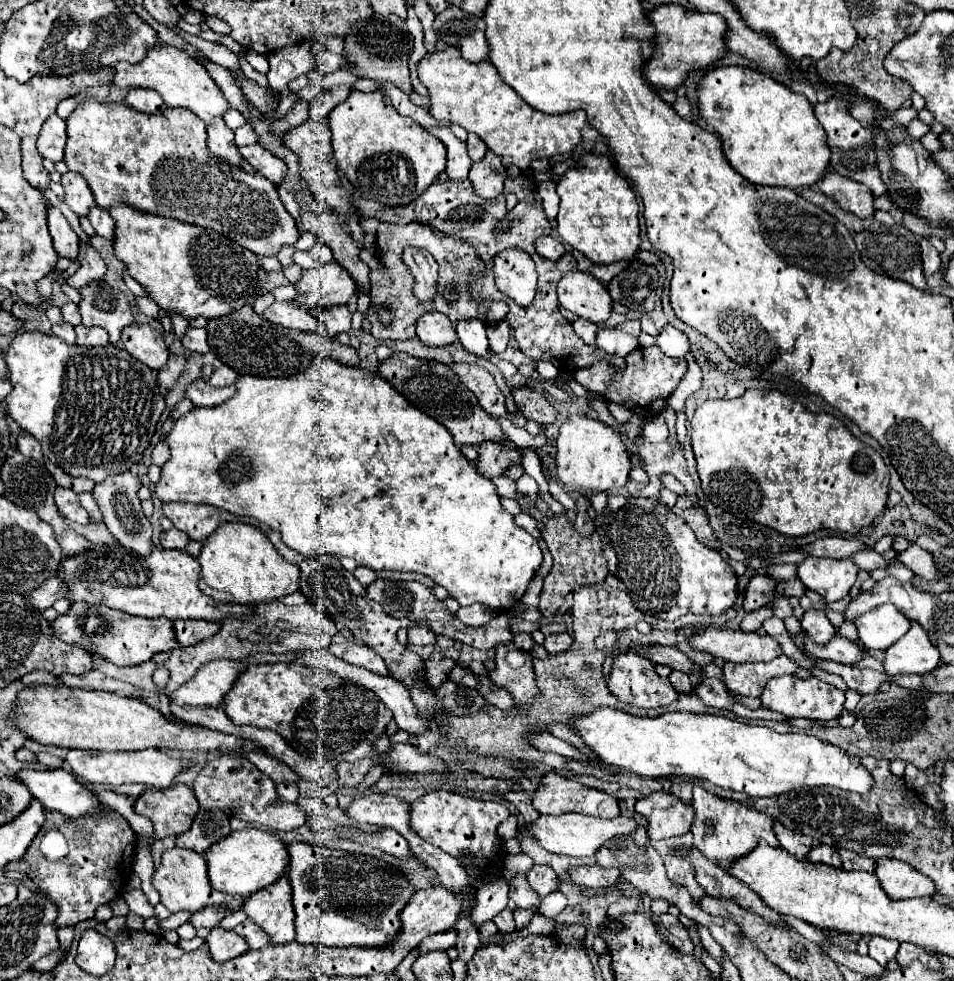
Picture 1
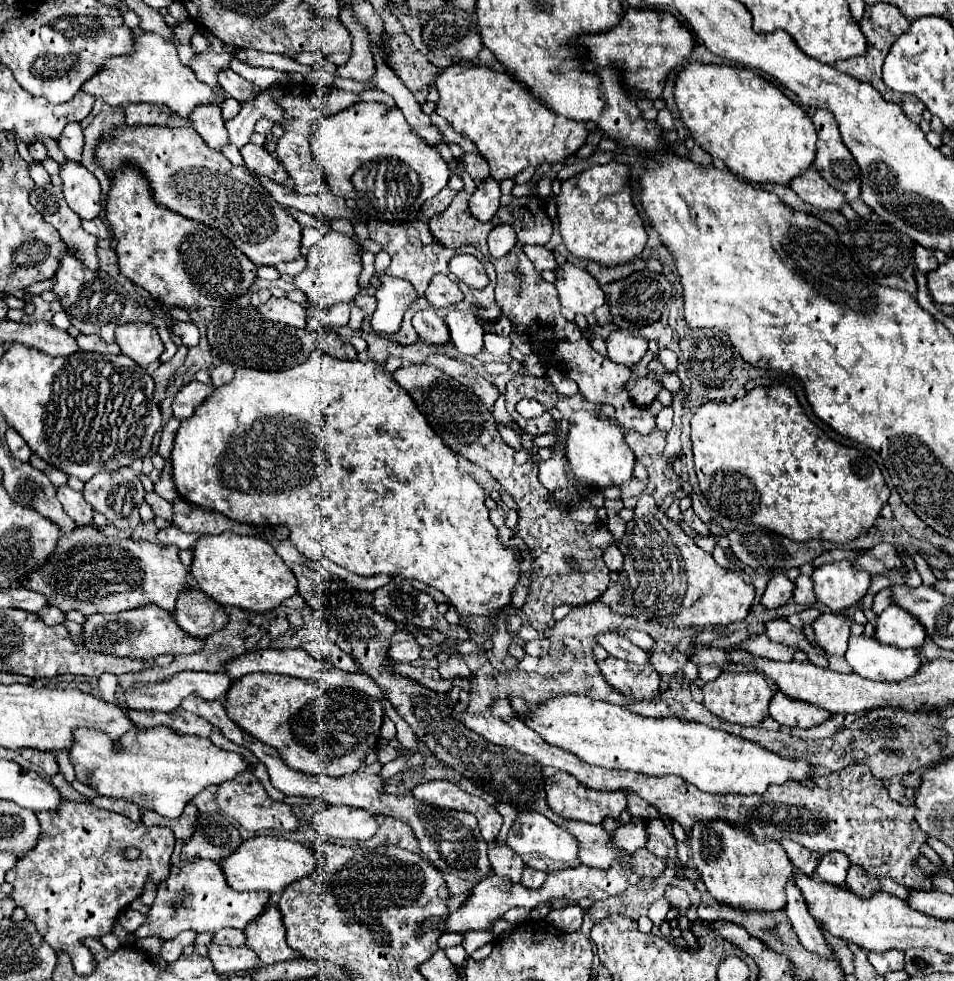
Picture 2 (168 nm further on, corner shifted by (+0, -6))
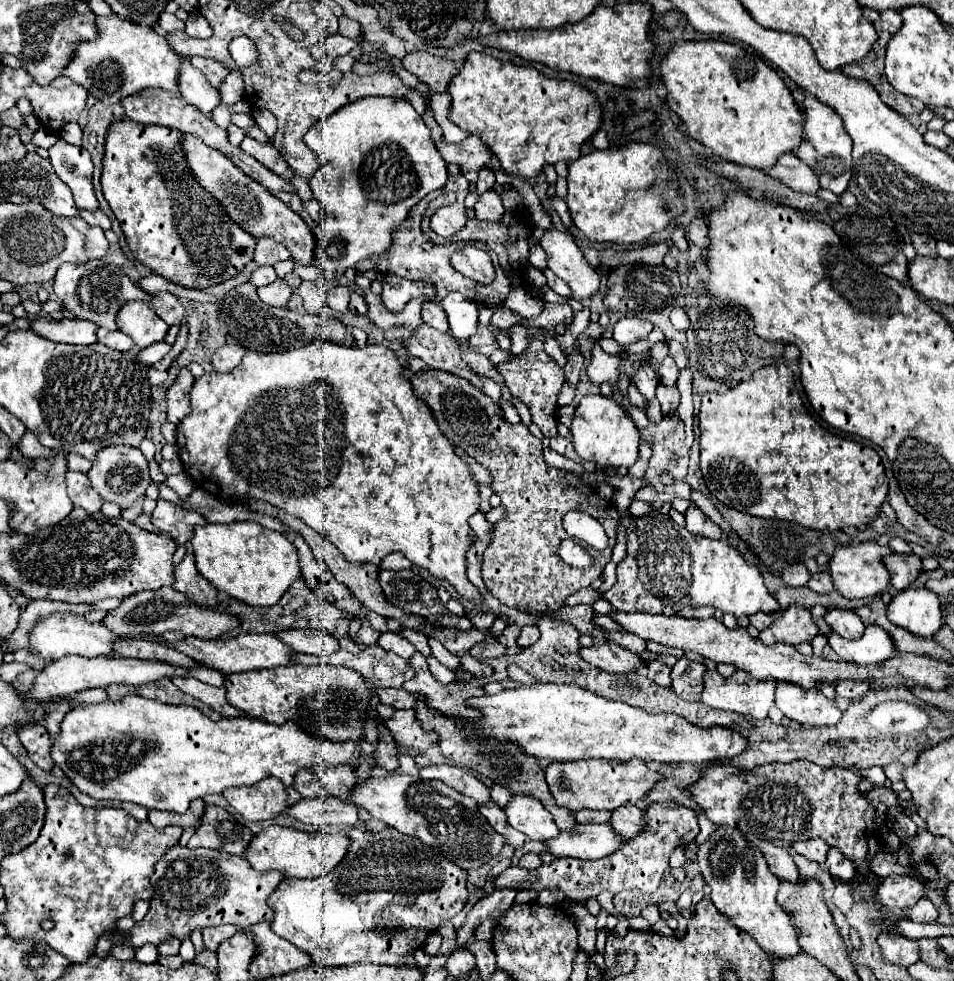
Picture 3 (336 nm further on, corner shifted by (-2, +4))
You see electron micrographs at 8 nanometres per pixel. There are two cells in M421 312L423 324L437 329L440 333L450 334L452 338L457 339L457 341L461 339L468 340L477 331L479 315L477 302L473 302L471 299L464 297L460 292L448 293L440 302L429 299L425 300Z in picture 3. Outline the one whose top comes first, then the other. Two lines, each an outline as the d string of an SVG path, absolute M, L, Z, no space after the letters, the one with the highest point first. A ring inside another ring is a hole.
M451 292L439 302L447 315L449 334L453 339L468 340L476 333L478 325L477 302L471 301L460 292Z
M425 300L422 305L422 322L433 329L437 329L440 333L449 334L449 323L447 315L439 302L435 300Z

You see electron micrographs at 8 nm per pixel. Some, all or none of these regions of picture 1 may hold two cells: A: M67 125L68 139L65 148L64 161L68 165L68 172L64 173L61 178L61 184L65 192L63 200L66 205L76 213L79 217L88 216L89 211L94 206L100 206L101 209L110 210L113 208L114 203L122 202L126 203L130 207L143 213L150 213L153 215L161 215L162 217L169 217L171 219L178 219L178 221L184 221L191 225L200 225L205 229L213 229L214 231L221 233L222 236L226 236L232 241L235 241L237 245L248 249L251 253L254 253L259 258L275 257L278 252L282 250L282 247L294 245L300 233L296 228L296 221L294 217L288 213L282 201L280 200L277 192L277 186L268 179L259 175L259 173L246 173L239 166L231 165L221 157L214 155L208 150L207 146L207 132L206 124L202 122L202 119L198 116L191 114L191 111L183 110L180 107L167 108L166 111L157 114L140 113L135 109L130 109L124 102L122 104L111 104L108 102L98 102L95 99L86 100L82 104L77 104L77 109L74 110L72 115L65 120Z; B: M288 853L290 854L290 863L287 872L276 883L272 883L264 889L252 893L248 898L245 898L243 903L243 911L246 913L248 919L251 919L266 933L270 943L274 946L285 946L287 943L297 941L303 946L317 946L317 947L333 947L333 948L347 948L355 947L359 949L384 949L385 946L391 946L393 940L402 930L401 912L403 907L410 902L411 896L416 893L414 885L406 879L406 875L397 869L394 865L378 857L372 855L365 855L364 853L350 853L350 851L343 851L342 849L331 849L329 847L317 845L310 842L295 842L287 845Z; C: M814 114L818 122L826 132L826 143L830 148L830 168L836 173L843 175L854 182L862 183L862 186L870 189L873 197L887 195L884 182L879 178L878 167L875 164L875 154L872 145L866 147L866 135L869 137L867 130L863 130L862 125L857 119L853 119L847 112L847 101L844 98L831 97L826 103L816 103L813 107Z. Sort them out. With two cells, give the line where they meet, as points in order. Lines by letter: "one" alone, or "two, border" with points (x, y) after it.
A: two, border (68, 170), (77, 172), (86, 181), (97, 205)
B: two, border (286, 873), (294, 913), (295, 939)
C: one

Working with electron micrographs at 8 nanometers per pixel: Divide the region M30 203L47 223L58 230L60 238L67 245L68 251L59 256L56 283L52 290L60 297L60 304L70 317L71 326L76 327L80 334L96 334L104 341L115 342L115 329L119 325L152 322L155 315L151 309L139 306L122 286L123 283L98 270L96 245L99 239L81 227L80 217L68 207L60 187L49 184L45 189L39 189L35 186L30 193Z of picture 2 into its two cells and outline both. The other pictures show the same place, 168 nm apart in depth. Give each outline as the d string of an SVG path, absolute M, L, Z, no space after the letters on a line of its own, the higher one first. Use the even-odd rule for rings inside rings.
M49 184L45 189L39 189L35 186L30 193L30 203L47 223L51 223L58 230L68 251L71 251L82 265L93 271L99 269L96 254L99 239L81 227L80 217L68 207L60 187Z
M71 251L59 256L59 267L55 273L56 283L52 290L60 297L61 306L70 317L71 326L80 334L96 334L107 342L115 342L115 329L127 323L151 323L155 315L137 301L119 283L104 271L87 269Z

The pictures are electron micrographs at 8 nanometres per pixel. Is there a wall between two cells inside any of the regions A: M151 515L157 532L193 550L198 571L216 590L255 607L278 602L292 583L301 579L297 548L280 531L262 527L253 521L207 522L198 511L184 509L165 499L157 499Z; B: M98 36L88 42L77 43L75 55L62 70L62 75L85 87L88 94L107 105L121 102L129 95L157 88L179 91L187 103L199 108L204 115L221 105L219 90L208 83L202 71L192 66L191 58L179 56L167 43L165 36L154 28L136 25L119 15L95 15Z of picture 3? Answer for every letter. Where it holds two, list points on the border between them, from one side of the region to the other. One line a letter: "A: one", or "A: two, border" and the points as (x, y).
A: two, border (206, 522), (198, 524), (192, 530), (188, 541), (189, 544)
B: two, border (181, 56), (177, 82), (179, 90)

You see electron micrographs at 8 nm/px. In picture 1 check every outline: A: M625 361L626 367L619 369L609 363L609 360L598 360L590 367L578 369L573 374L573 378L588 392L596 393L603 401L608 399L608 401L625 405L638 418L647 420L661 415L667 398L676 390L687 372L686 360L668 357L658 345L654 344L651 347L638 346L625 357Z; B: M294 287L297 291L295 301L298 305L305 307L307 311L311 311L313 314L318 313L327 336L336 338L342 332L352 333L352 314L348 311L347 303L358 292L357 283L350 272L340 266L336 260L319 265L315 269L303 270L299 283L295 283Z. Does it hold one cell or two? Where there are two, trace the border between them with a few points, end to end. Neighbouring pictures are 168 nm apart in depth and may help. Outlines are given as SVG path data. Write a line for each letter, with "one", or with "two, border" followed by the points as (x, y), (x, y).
A: one
B: two, border (346, 304), (326, 306), (318, 312)

